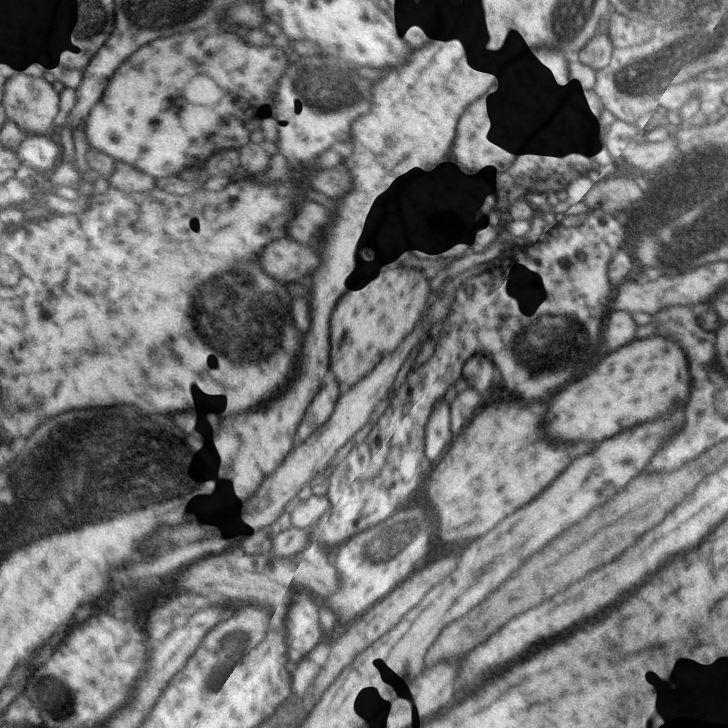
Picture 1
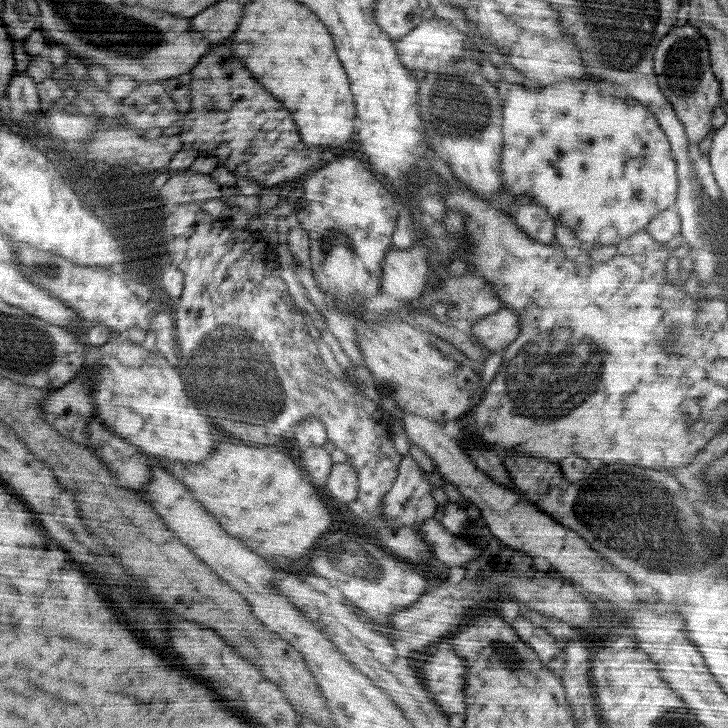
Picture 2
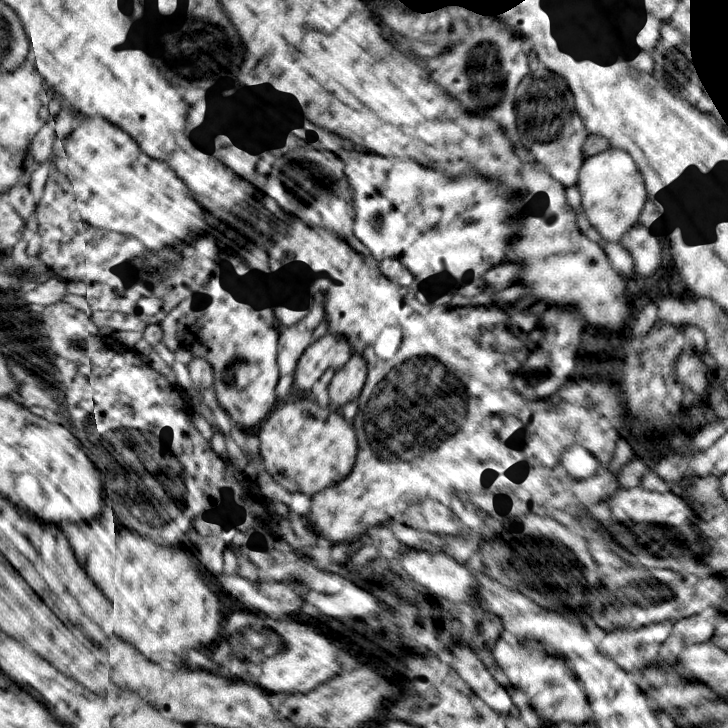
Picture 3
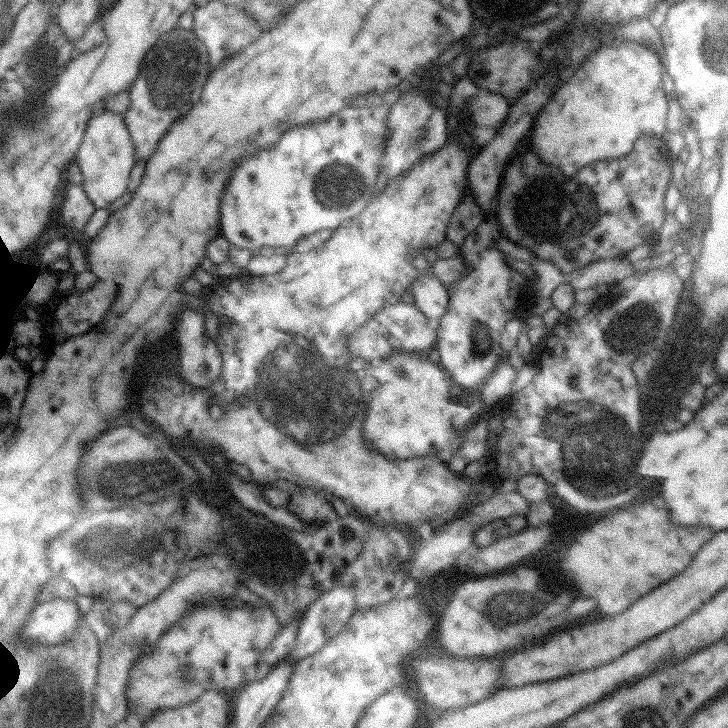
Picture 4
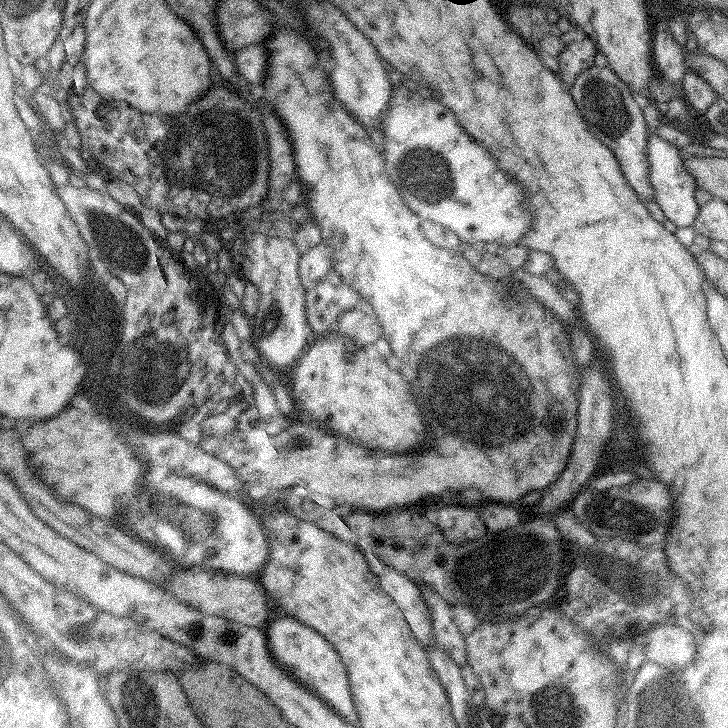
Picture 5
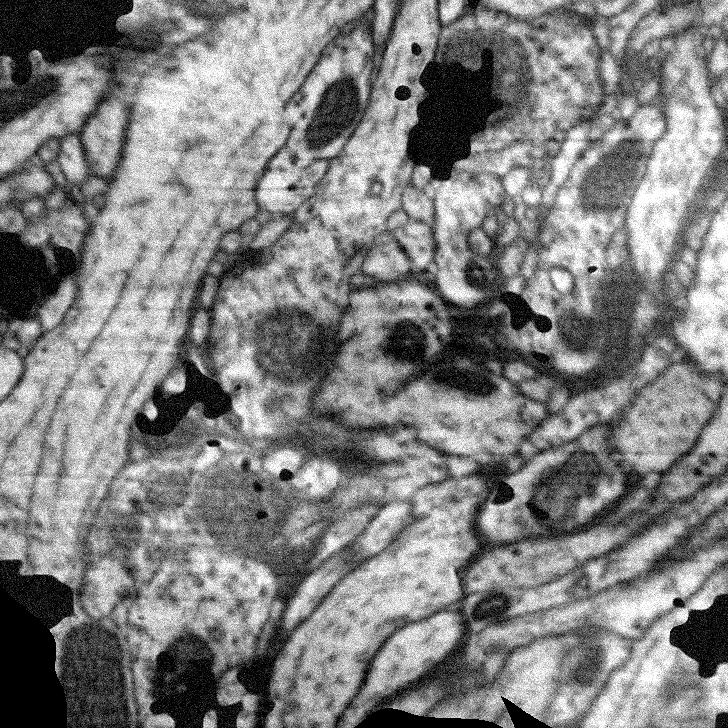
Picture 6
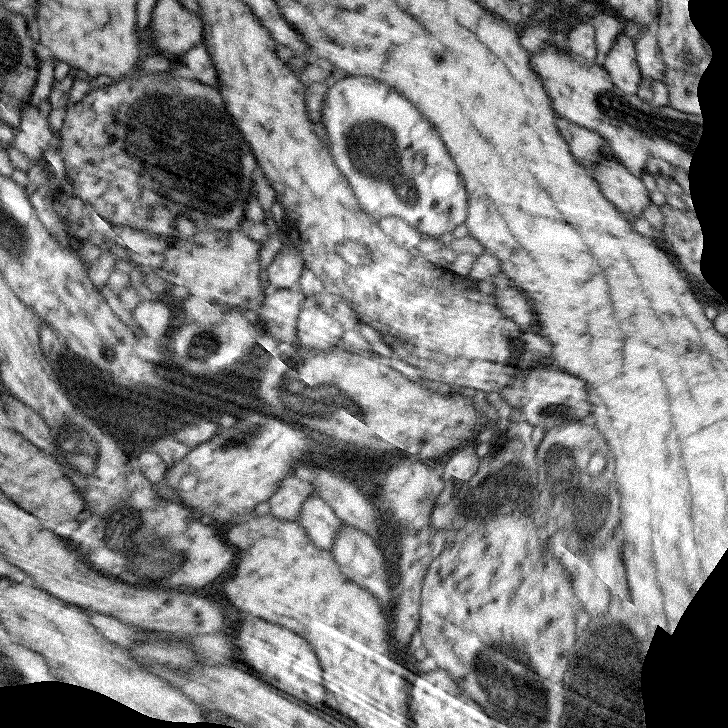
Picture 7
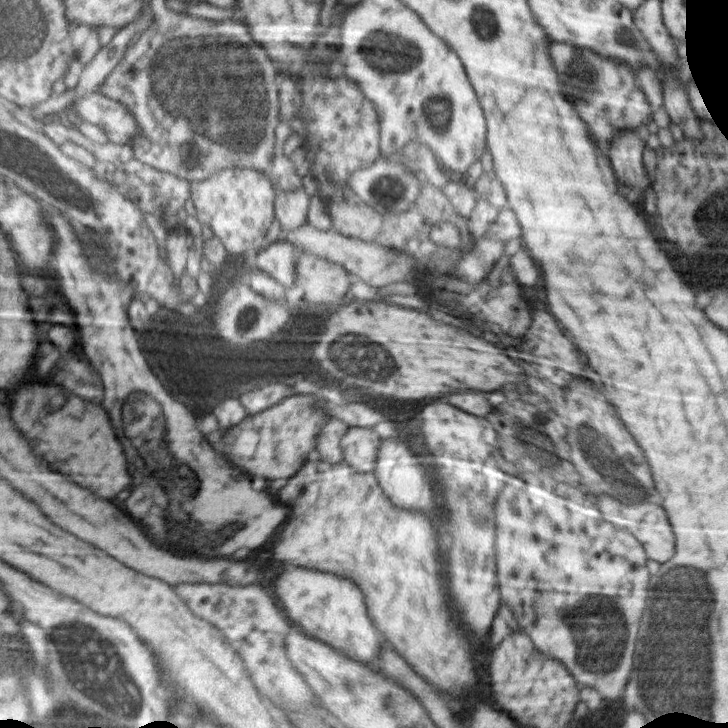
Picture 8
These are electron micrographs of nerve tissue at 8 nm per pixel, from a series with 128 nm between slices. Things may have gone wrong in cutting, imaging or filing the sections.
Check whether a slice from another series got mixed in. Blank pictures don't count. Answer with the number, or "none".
none

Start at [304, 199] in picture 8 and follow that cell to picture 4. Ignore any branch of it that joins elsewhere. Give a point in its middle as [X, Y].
[429, 296]

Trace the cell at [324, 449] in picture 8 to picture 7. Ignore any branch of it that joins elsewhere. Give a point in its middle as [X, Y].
[285, 504]

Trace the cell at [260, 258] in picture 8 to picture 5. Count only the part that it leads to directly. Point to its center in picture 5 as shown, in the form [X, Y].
[324, 308]

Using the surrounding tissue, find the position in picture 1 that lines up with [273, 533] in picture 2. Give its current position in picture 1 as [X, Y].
[492, 501]

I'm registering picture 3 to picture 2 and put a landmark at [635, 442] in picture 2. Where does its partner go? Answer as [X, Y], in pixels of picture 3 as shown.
[534, 485]

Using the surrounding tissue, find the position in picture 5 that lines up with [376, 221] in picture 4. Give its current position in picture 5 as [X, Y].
[387, 199]

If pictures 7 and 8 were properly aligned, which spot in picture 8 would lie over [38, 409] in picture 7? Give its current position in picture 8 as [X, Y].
[111, 372]

